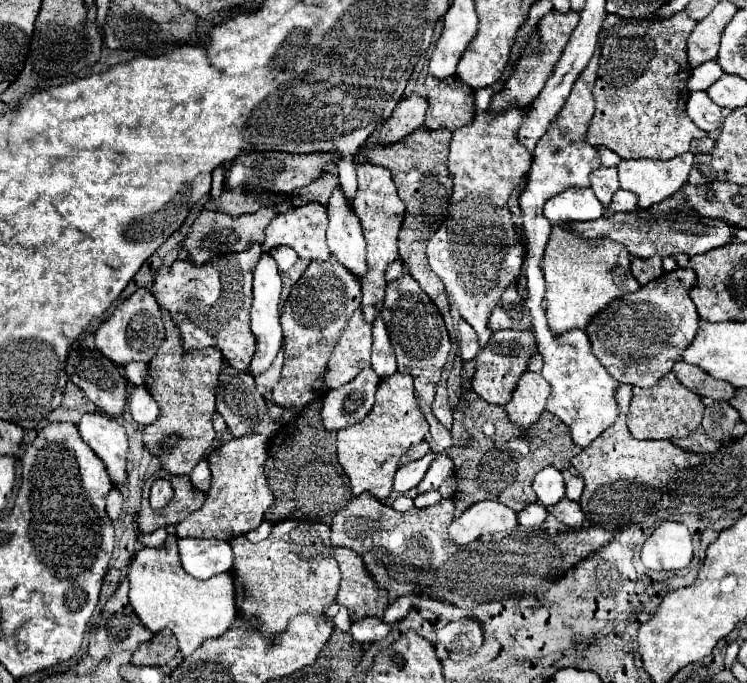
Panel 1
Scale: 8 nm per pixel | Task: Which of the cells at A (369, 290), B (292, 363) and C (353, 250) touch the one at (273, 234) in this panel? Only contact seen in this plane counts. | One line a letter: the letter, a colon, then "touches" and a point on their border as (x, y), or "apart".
A: apart
B: touches (320, 259)
C: touches (326, 231)

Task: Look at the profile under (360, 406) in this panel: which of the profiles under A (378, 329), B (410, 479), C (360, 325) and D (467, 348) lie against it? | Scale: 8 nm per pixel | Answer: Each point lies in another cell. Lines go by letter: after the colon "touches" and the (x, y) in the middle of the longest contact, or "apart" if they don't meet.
A: touches (375, 371)
B: apart
C: touches (350, 380)
D: apart

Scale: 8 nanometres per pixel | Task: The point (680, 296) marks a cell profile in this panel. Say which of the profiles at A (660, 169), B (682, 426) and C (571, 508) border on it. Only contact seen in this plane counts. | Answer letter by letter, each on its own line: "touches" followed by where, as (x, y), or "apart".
A: apart
B: touches (654, 384)
C: apart

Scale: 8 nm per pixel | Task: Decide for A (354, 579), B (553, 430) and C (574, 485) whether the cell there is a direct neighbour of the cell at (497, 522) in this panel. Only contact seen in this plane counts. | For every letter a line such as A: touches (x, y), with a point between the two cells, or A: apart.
A: apart
B: touches (489, 499)
C: apart

